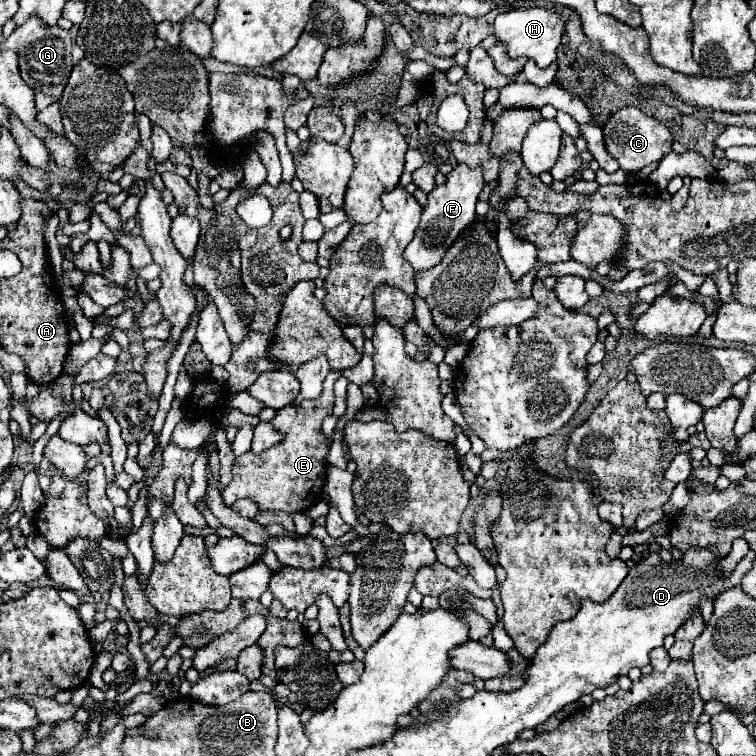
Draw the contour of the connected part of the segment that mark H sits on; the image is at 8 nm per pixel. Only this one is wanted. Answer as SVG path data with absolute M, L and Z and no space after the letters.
M522 8L498 14L494 20L494 34L500 44L506 46L510 58L530 58L540 68L548 68L556 60L556 48L564 34L564 18L548 8Z

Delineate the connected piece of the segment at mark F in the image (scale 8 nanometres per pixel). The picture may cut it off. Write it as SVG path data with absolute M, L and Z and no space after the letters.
M456 164L452 168L452 172L446 176L446 182L442 186L436 186L430 194L428 194L428 204L422 212L422 220L420 220L420 226L414 234L414 240L406 246L404 250L404 256L406 260L412 264L412 268L418 272L418 270L428 270L432 266L436 266L442 256L444 256L444 250L458 238L458 234L468 226L472 224L476 212L474 212L474 206L476 206L476 200L478 200L478 194L482 192L484 188L484 178L482 178L482 170L480 166L476 168L470 168L468 164Z

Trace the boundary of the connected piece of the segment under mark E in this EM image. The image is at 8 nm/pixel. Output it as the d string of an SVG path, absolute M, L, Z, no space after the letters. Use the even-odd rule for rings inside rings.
M332 370L324 380L324 392L318 400L304 400L300 406L280 408L276 416L270 420L276 432L284 434L276 446L266 450L262 456L254 452L246 452L236 456L232 466L234 480L220 492L226 506L232 506L238 498L254 498L260 510L284 510L304 512L322 496L324 480L326 480L326 456L328 456L328 438L322 432L322 420L332 414L334 406L334 382L342 374Z

